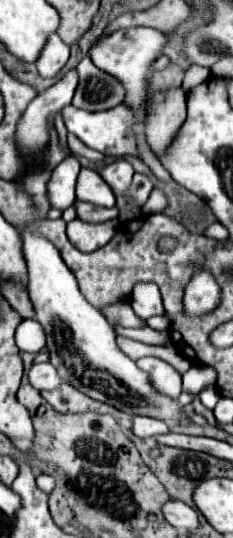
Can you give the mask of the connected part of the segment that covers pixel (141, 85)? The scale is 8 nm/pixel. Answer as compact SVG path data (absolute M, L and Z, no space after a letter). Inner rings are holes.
M135 26L135 28L123 28L117 30L115 34L109 36L101 36L89 50L89 56L93 60L93 64L101 70L105 70L107 74L113 74L115 78L119 78L127 90L125 96L125 104L131 106L135 110L135 114L139 116L139 120L143 122L145 118L145 86L147 86L147 78L151 74L151 62L161 56L165 44L165 36L155 30L155 28L145 28L145 26Z

